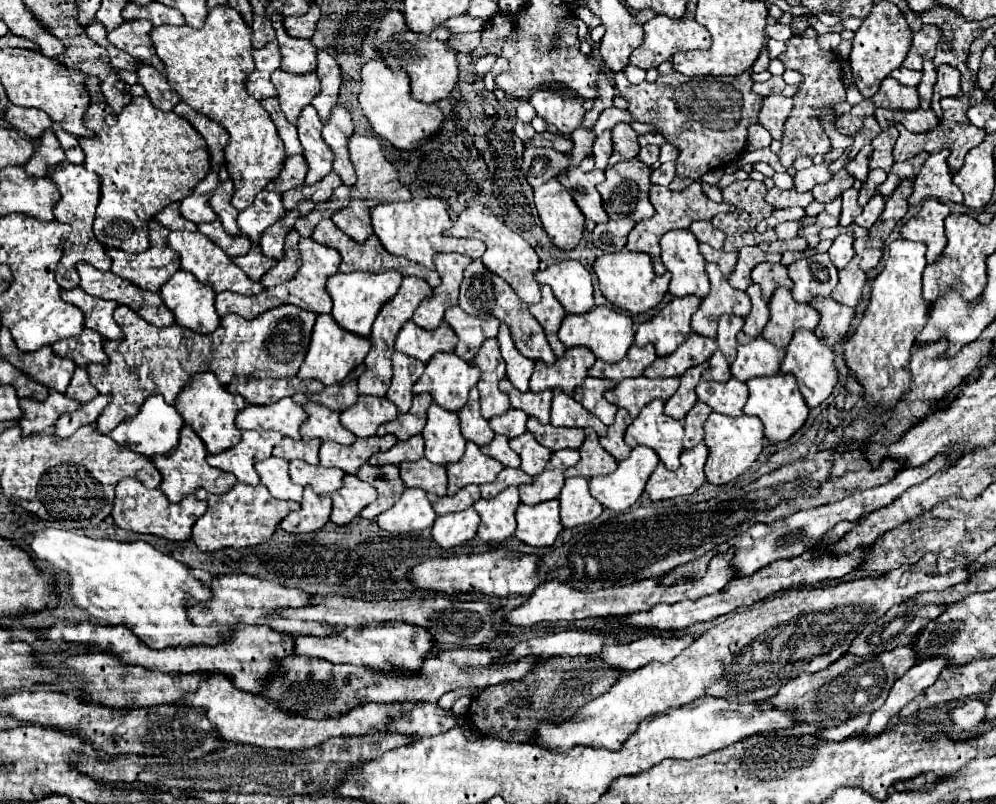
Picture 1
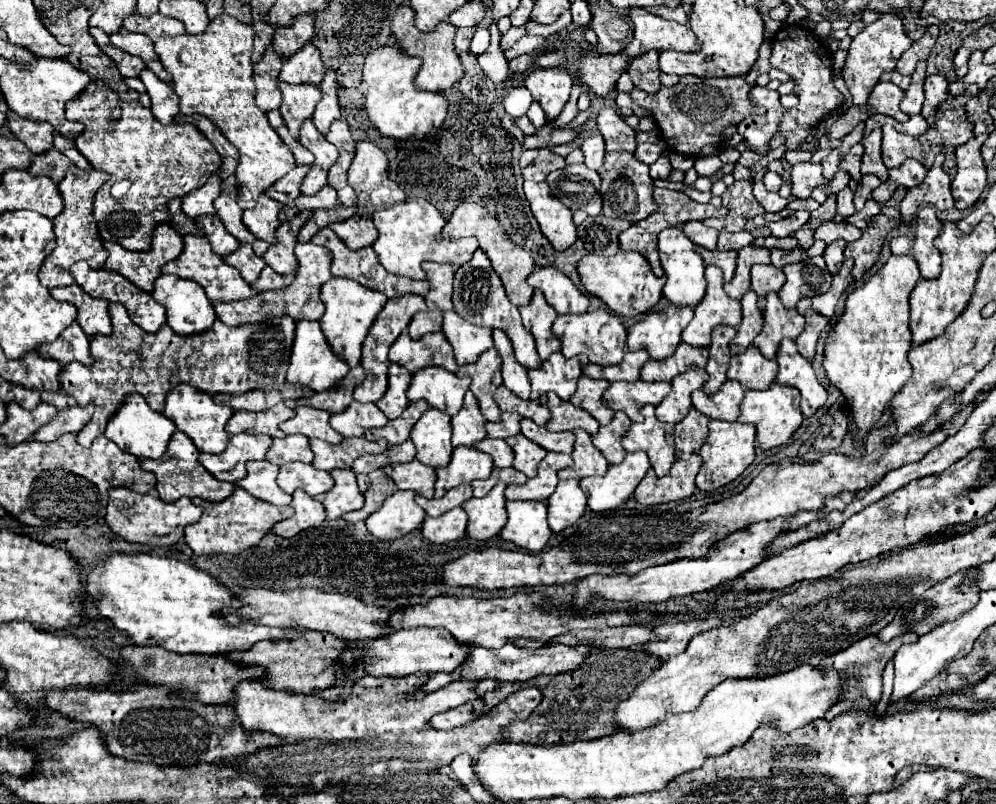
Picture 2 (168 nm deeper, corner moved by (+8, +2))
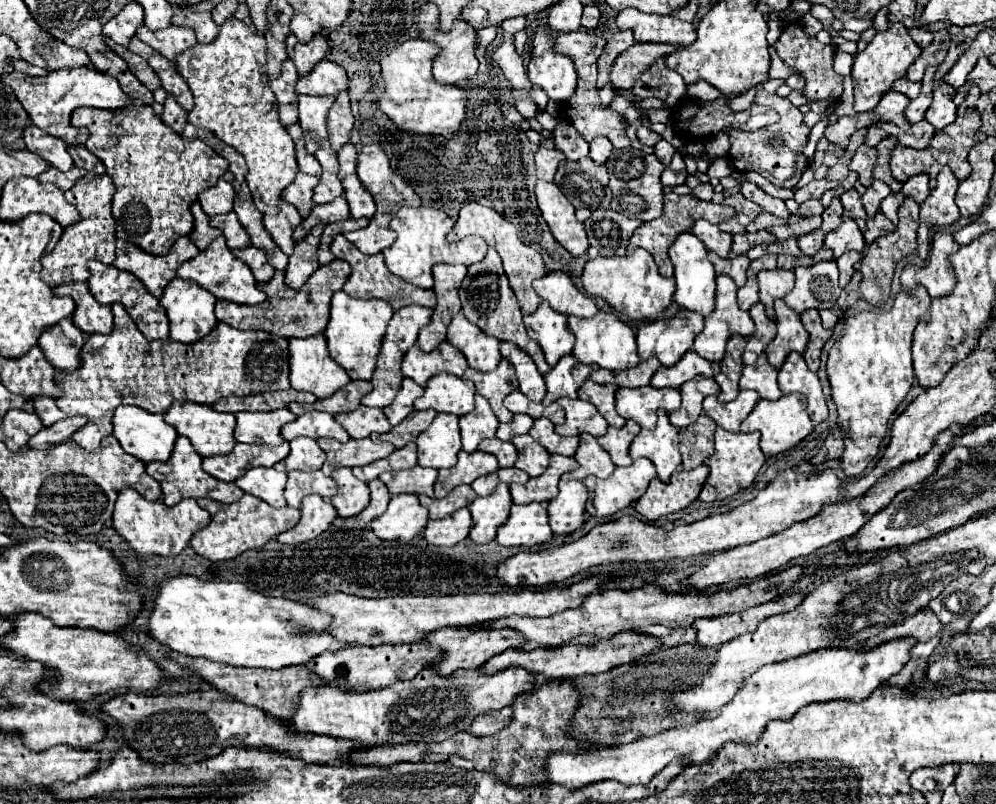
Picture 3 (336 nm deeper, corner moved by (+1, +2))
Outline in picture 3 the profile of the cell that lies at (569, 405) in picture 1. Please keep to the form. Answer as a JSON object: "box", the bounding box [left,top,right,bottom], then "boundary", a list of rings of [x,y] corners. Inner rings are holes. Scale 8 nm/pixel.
{"box":[555,397,609,437],"boundary":[[[561,397],[561,399],[557,399],[557,403],[563,407],[565,417],[567,417],[563,425],[555,425],[557,435],[569,437],[569,435],[589,433],[593,437],[601,437],[607,431],[607,427],[609,427],[607,421],[589,401]]]}

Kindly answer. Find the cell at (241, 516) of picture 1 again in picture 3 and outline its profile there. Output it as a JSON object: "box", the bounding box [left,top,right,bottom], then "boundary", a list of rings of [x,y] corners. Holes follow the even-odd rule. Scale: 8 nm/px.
{"box":[191,495,301,561],"boundary":[[[243,495],[237,503],[231,505],[223,505],[223,503],[215,503],[211,499],[199,499],[197,501],[205,511],[209,511],[211,515],[211,523],[193,535],[191,539],[191,547],[197,555],[209,559],[209,561],[229,561],[239,557],[243,551],[249,549],[259,549],[263,547],[269,539],[273,539],[275,535],[289,531],[291,527],[297,525],[301,513],[299,509],[293,507],[281,507],[275,509],[271,505],[267,505],[265,501],[253,497],[253,495]]]}

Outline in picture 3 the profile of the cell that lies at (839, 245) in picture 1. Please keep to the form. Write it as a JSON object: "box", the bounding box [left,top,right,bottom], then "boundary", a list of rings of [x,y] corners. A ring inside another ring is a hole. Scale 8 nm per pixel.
{"box":[837,251,863,287],"boundary":[[[847,251],[843,257],[837,259],[839,273],[841,273],[841,281],[839,281],[841,287],[845,287],[851,281],[851,275],[855,273],[855,263],[859,263],[861,259],[863,259],[863,253],[853,253],[853,251]]]}

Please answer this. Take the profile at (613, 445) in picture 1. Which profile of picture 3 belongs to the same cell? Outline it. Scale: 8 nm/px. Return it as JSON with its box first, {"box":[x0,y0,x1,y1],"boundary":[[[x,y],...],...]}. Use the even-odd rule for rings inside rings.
{"box":[599,421,641,467],"boundary":[[[627,421],[625,427],[617,429],[617,427],[609,427],[607,433],[603,437],[599,437],[599,445],[611,455],[615,465],[627,467],[633,463],[633,459],[629,457],[629,445],[635,439],[635,435],[641,431],[641,427],[635,421]]]}

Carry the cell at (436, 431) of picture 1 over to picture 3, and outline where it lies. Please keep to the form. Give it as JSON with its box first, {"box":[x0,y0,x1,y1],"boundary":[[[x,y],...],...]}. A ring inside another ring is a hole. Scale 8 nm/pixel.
{"box":[417,413,461,469],"boundary":[[[439,413],[433,423],[417,437],[417,463],[421,467],[449,469],[457,461],[461,449],[459,417]]]}

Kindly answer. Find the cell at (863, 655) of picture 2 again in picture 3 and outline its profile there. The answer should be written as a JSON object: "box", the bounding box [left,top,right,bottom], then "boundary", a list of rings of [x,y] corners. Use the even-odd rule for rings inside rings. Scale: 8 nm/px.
{"box":[865,607,941,647],"boundary":[[[923,607],[915,615],[905,617],[905,621],[891,625],[885,631],[881,631],[879,635],[867,639],[865,645],[875,647],[875,645],[881,645],[883,641],[893,641],[893,639],[907,637],[907,635],[913,635],[917,641],[929,641],[931,637],[937,635],[939,629],[941,629],[941,621],[935,617],[935,613],[931,613],[927,607]]]}

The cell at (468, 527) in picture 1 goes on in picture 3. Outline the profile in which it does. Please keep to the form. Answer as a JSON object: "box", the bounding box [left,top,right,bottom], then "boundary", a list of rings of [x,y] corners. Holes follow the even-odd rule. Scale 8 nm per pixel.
{"box":[423,507,471,545],"boundary":[[[467,507],[457,509],[453,515],[437,521],[429,521],[423,537],[433,545],[455,545],[469,535],[471,529],[471,513]]]}

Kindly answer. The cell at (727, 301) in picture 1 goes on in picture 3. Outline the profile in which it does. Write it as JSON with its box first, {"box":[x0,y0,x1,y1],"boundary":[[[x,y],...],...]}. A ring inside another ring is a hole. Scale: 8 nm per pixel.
{"box":[693,277,753,361],"boundary":[[[717,277],[717,303],[715,311],[705,319],[703,333],[697,335],[693,351],[707,361],[721,361],[725,343],[733,335],[751,337],[753,321],[747,311],[737,305],[737,287],[731,277]]]}

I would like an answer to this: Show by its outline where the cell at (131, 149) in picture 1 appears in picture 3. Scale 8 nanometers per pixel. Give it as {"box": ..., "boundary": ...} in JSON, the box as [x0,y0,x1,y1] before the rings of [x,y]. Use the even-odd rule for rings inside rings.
{"box":[71,103,229,255],"boundary":[[[133,103],[123,111],[103,111],[91,107],[79,107],[71,115],[71,125],[87,127],[89,139],[85,147],[105,165],[107,175],[113,179],[117,191],[113,197],[113,217],[117,221],[117,237],[129,243],[139,245],[151,255],[163,255],[179,237],[187,237],[193,229],[191,205],[197,201],[197,195],[209,187],[215,187],[219,177],[227,173],[229,161],[219,157],[207,143],[195,139],[185,141],[171,127],[151,111],[149,105]]]}

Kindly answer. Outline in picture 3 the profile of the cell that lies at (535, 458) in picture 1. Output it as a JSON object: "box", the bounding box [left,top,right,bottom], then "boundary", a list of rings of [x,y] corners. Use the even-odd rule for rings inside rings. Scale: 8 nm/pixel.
{"box":[511,435,549,477],"boundary":[[[519,435],[511,441],[517,451],[519,451],[519,459],[515,463],[515,467],[523,469],[529,477],[539,477],[549,463],[549,453],[531,439],[531,435]]]}

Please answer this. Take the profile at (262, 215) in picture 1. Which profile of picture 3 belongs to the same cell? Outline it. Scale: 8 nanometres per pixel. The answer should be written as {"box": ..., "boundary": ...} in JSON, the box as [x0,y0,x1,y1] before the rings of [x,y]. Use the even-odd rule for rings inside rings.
{"box":[263,203,303,255],"boundary":[[[281,203],[281,209],[279,209],[277,215],[267,215],[267,217],[263,219],[265,229],[269,231],[269,235],[273,237],[273,241],[275,241],[275,243],[279,245],[279,249],[281,249],[283,253],[287,253],[287,255],[293,253],[295,241],[293,241],[291,233],[293,233],[293,229],[295,229],[297,225],[301,225],[301,221],[303,221],[301,215],[299,215],[297,209],[291,207],[289,203]]]}

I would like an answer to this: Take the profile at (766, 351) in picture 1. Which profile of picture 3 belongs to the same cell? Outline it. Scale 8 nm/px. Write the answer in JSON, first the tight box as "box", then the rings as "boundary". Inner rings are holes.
{"box":[739,353,781,401],"boundary":[[[761,353],[761,357],[757,359],[755,365],[747,365],[743,369],[739,385],[741,385],[741,389],[757,391],[761,399],[775,401],[781,397],[781,389],[777,387],[777,369],[773,369],[769,365],[765,353]]]}

